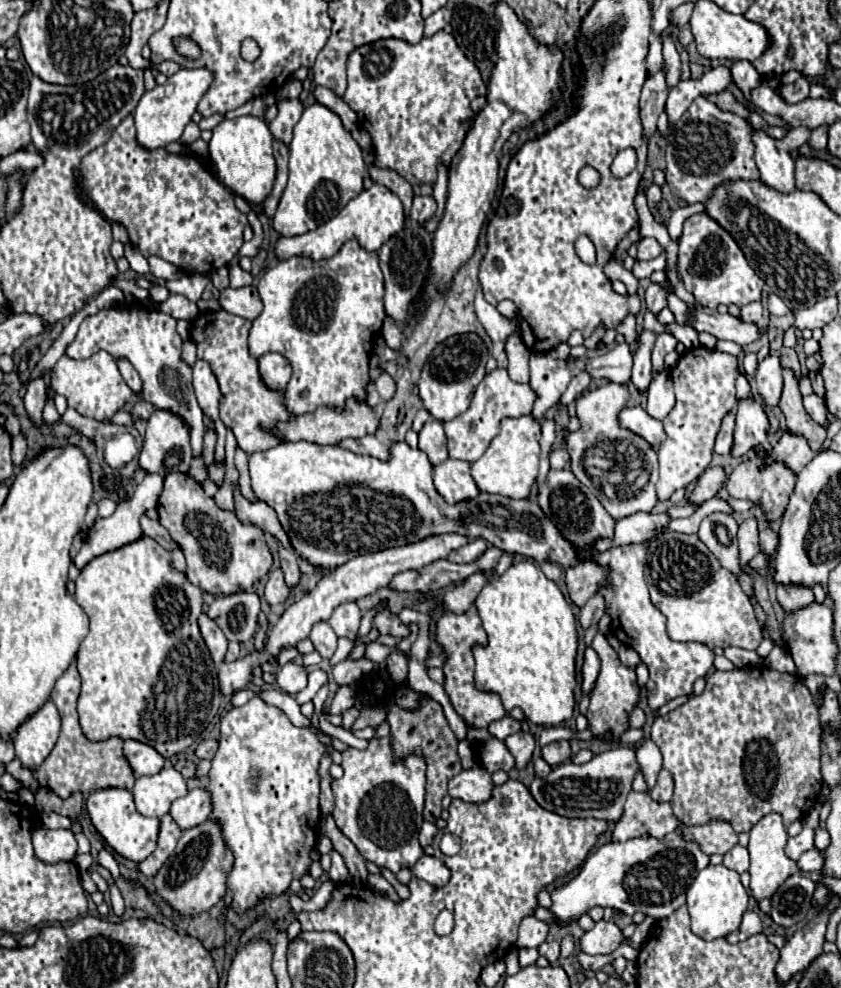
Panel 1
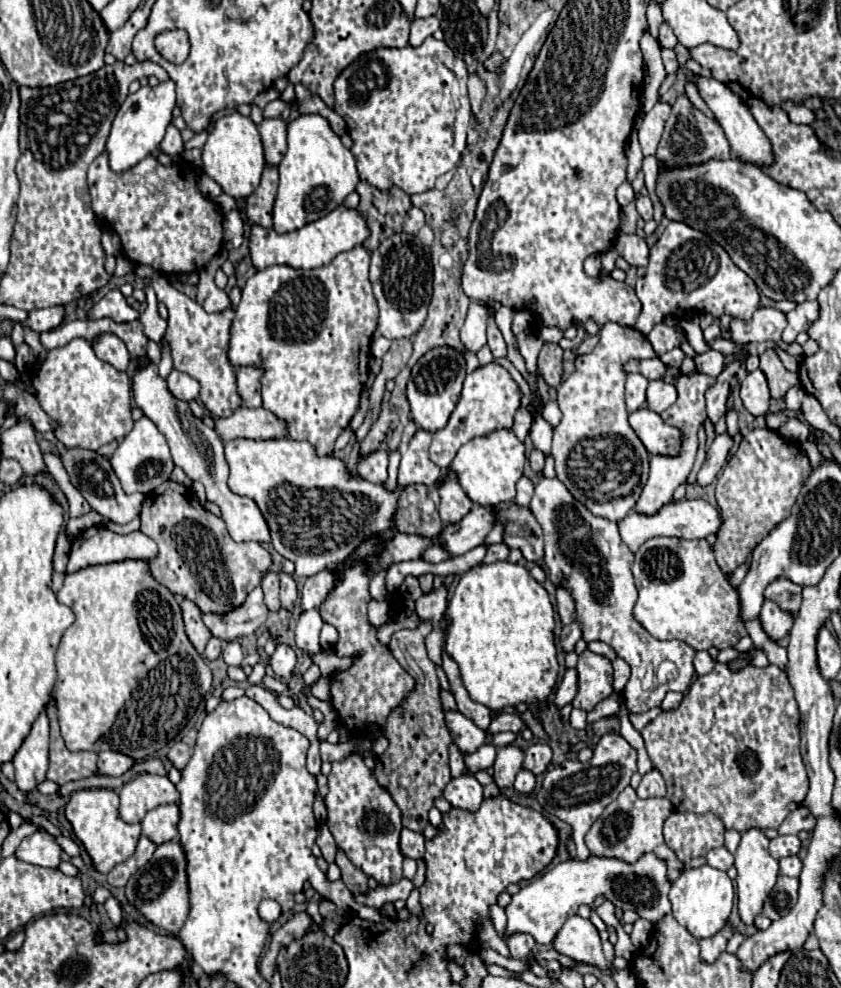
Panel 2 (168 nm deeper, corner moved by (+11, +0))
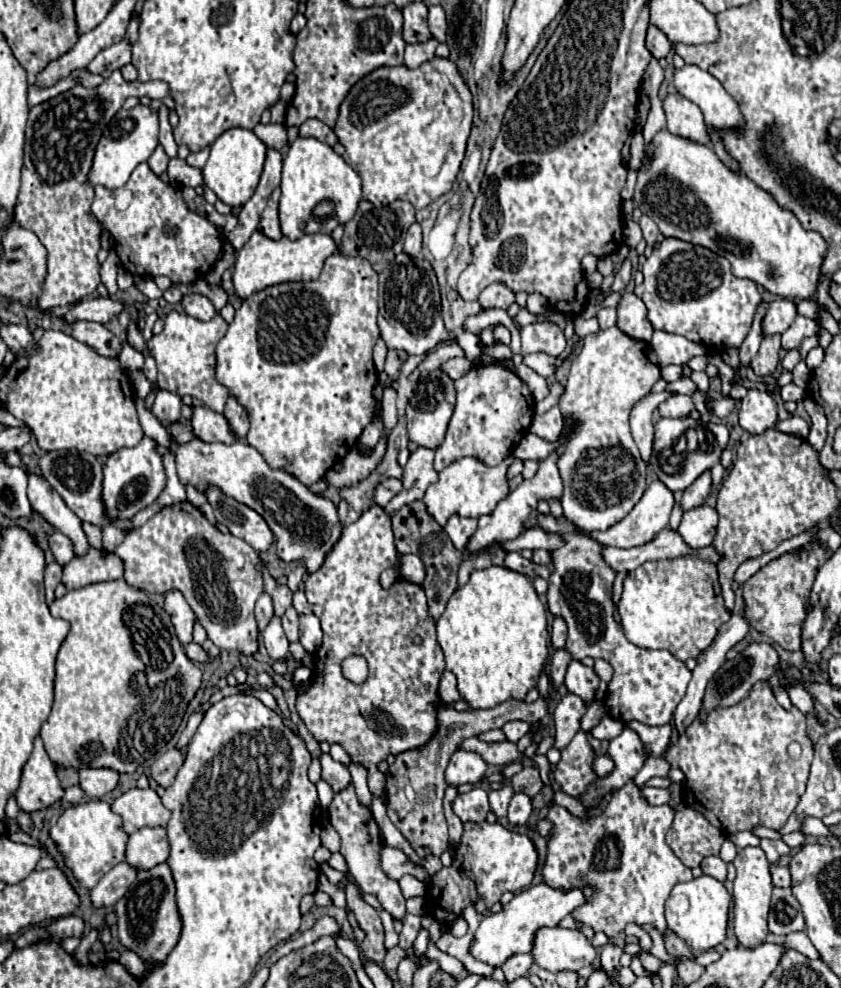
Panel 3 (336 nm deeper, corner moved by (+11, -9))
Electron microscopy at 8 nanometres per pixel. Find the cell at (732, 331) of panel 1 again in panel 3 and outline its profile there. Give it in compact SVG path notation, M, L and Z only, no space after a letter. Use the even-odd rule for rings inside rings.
M779 298L775 302L771 302L767 316L763 318L763 330L765 334L781 334L785 332L791 322L797 316L797 304L789 298Z

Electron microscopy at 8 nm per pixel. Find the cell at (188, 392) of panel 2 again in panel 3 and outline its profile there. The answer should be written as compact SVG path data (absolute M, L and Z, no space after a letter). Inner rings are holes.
M159 390L151 412L163 426L167 426L167 424L171 424L175 420L181 420L181 404L183 402L181 402L179 396L169 394L167 390Z

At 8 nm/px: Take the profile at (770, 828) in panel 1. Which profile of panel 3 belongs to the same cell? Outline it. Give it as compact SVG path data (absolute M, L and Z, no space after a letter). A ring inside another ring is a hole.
M743 848L737 852L735 860L737 876L733 880L733 902L735 902L735 936L743 948L755 948L765 942L765 936L769 934L768 915L769 902L771 902L771 874L769 874L769 862L765 858L765 852L761 848Z

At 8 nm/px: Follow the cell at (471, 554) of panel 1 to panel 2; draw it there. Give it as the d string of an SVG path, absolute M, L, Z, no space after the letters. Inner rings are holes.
M429 547L425 553L423 553L423 559L429 561L429 563L441 563L441 561L447 561L451 559L451 555L443 549L443 547Z

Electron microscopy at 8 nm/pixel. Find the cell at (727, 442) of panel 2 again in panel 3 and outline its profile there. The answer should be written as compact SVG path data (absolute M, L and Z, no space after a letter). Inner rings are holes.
M707 470L705 474L701 474L697 478L697 482L693 482L693 486L689 486L689 490L683 492L683 498L679 502L679 506L683 508L683 512L705 504L705 498L709 494L709 488L711 488L711 472Z

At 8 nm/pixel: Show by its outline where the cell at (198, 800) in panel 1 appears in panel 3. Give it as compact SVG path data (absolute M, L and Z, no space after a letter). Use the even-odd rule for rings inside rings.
M141 828L129 836L125 862L139 870L163 864L169 856L169 840L165 828Z

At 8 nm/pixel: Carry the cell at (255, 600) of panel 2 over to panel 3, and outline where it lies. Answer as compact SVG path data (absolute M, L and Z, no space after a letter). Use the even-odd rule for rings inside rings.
M261 594L261 598L257 600L257 606L255 606L255 616L257 616L257 624L259 624L259 630L263 630L267 624L269 624L269 618L273 616L273 600L269 594Z

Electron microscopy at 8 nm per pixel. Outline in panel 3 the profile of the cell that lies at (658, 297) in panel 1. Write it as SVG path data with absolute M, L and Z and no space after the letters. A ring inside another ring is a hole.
M663 238L641 268L645 280L633 290L647 306L647 320L653 330L681 334L691 342L711 346L713 354L739 348L751 328L753 314L761 302L757 284L731 274L727 258L703 246L693 246L677 238Z

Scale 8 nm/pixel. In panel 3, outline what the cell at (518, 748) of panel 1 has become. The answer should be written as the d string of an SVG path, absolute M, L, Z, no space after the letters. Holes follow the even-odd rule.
M505 782L505 786L497 792L489 792L489 804L491 804L491 810L497 818L507 816L507 806L509 806L511 796L513 796L513 790L511 790L509 782Z

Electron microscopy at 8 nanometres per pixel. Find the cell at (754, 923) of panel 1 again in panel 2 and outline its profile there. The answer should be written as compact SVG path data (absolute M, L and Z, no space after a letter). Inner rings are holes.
M725 925L717 935L709 937L709 939L701 939L699 941L699 945L701 945L701 959L703 961L715 961L721 955L721 951L725 951L725 945L733 937L733 933L735 931L729 925Z

